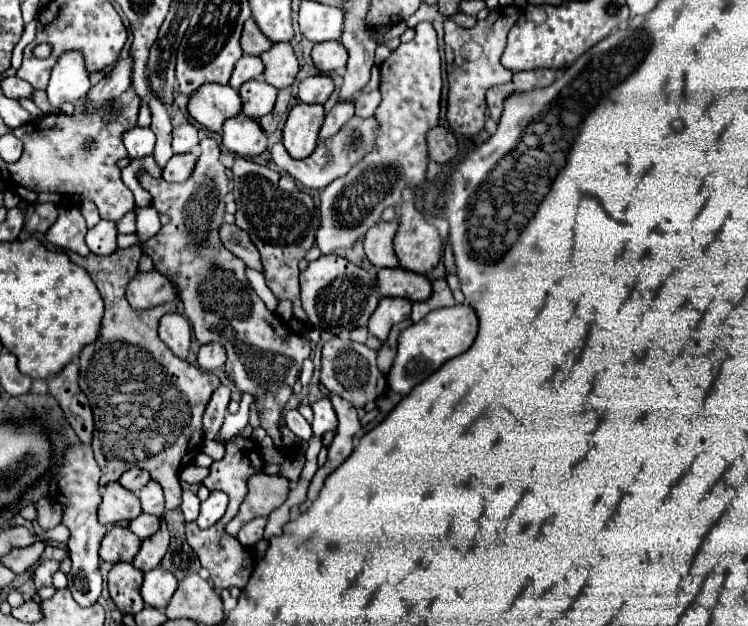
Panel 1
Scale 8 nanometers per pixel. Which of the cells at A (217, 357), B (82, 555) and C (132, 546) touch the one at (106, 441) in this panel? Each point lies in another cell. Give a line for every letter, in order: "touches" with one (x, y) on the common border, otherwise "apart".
A: touches (205, 370)
B: touches (98, 465)
C: apart

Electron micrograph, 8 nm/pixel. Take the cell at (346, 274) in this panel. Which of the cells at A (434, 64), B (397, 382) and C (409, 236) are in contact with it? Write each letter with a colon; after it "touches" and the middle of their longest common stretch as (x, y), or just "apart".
A: touches (331, 253)
B: apart
C: apart

